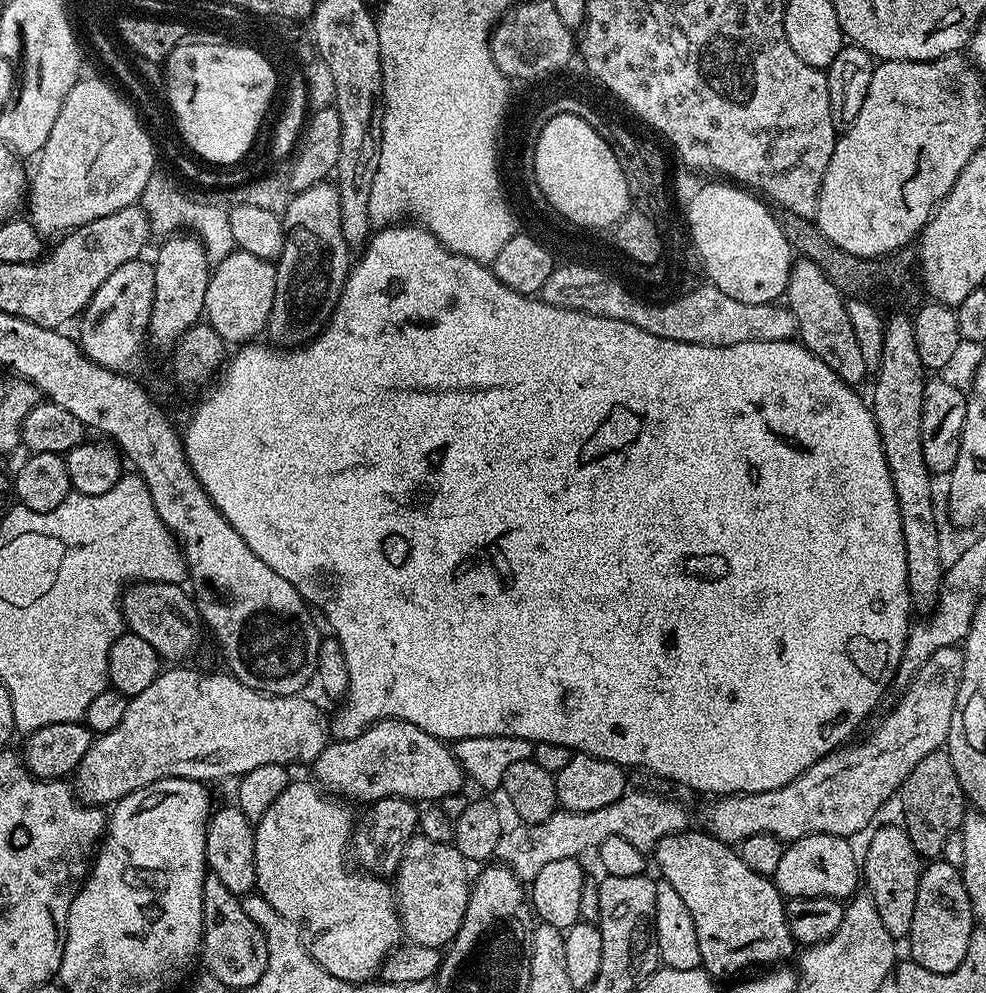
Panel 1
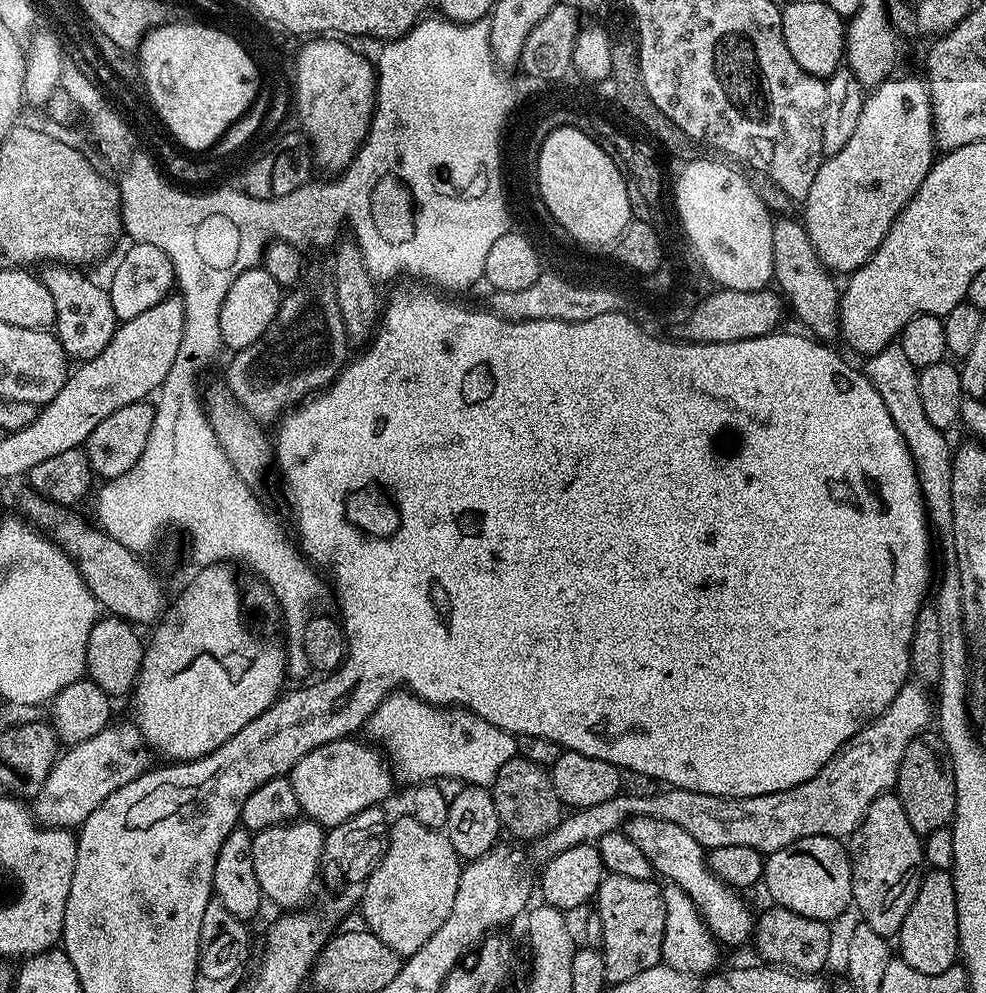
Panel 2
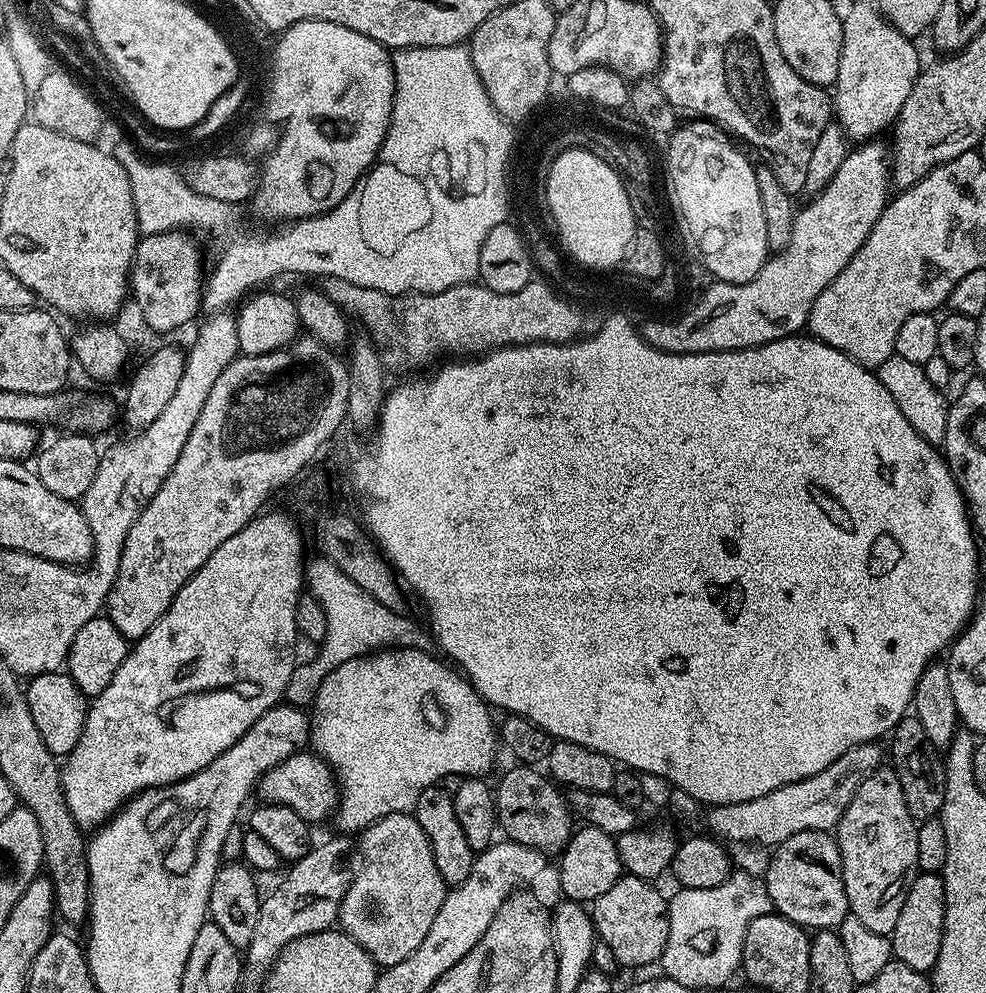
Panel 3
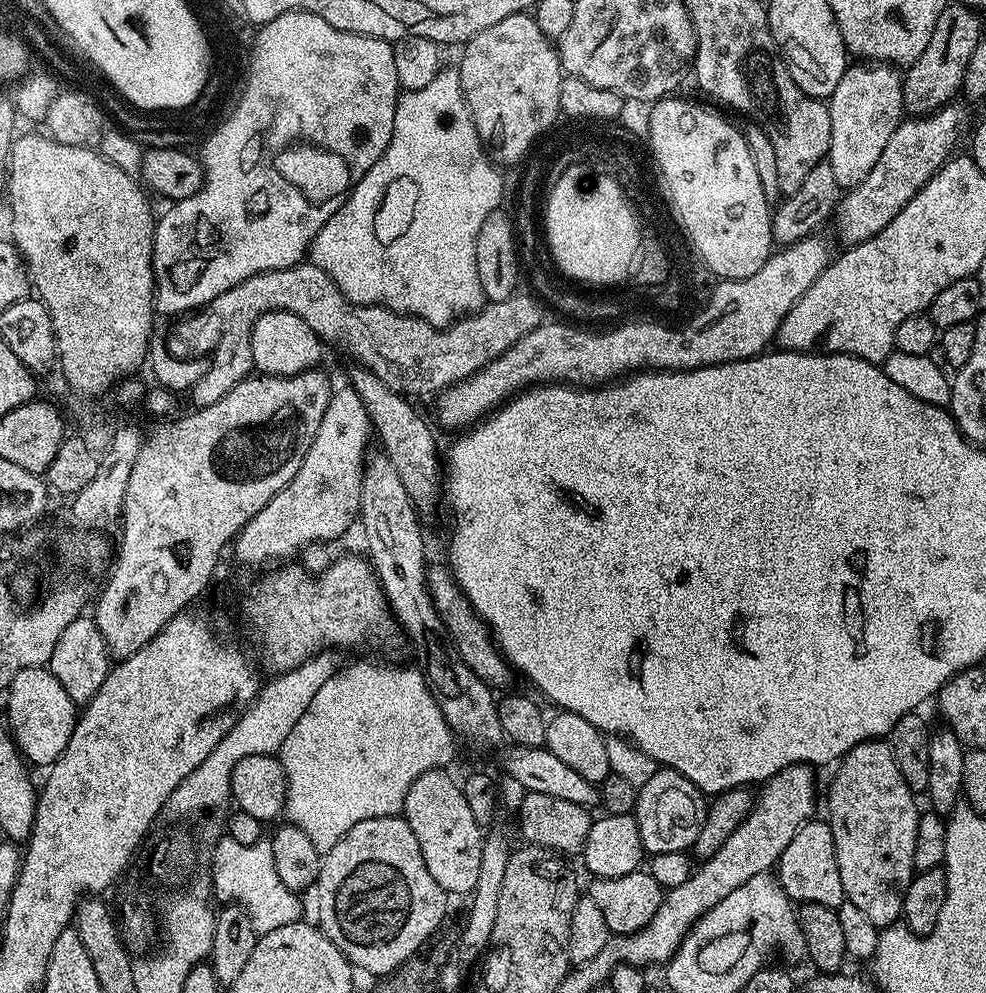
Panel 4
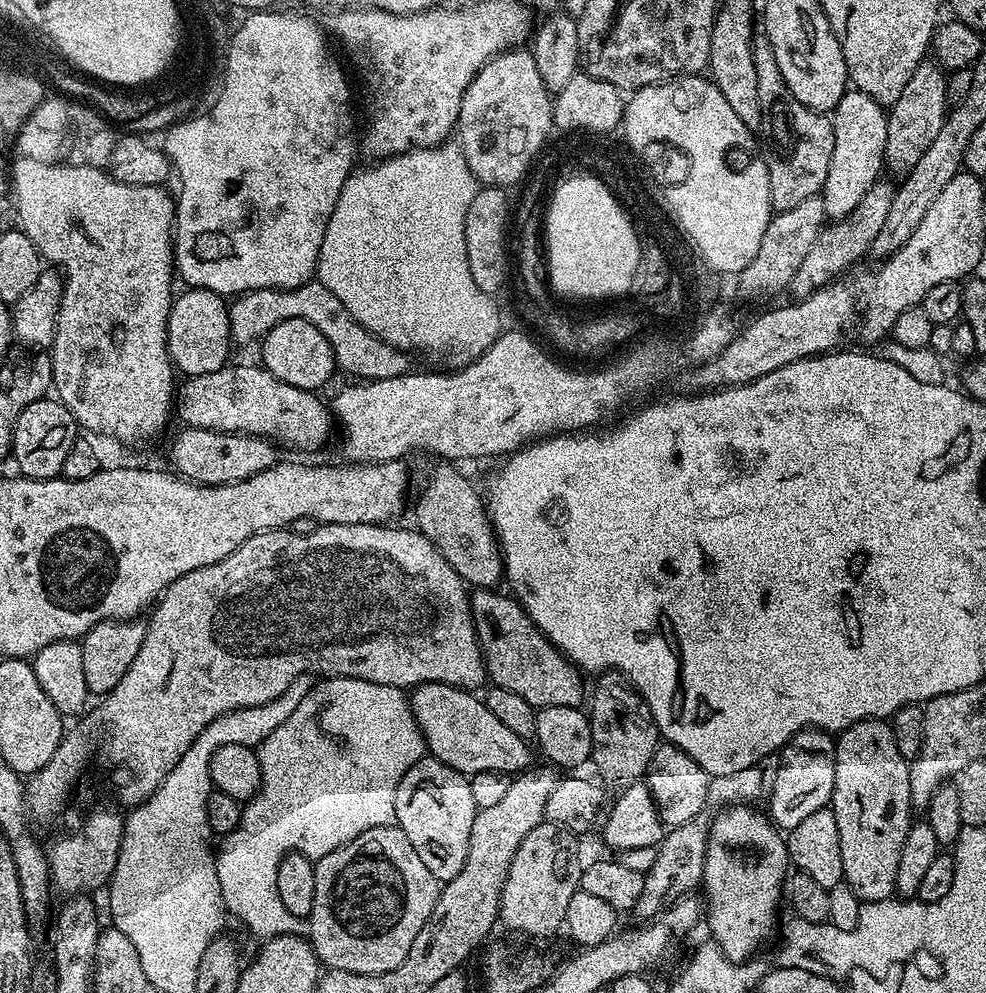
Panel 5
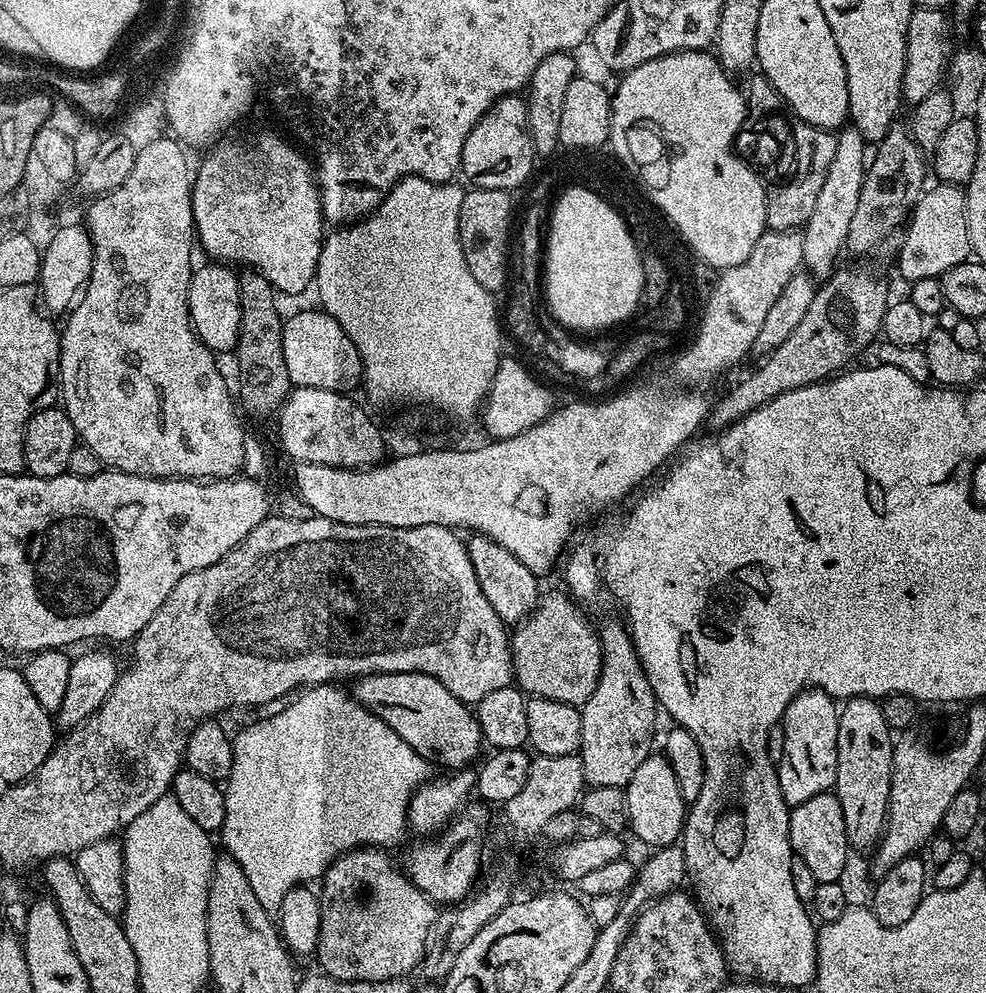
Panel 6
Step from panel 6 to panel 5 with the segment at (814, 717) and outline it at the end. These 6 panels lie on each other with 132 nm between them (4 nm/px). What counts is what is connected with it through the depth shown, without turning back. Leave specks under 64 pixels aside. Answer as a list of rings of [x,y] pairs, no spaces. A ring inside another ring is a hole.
[[[806,728],[784,745],[780,758],[778,778],[766,801],[766,812],[777,829],[791,830],[809,814],[814,814],[814,810],[829,807],[836,773],[836,742],[827,732]]]

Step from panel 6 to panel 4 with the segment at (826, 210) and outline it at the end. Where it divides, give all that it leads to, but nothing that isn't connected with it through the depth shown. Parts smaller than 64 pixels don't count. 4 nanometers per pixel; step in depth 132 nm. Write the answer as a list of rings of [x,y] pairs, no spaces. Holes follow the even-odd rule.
[[[852,62],[842,74],[842,82],[827,101],[830,110],[830,146],[826,163],[834,170],[834,178],[842,190],[858,186],[874,162],[878,162],[890,134],[905,119],[904,81],[891,64],[879,62]]]

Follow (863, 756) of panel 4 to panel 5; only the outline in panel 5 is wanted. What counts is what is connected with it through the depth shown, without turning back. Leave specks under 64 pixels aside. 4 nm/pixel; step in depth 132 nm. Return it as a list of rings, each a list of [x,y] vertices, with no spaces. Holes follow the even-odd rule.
[[[859,720],[845,732],[835,737],[836,773],[830,807],[834,822],[838,822],[838,838],[842,838],[843,883],[849,884],[861,902],[893,899],[896,892],[898,858],[902,858],[902,846],[906,846],[906,834],[914,823],[912,787],[910,786],[910,762],[898,750],[894,742],[891,723],[883,720]]]

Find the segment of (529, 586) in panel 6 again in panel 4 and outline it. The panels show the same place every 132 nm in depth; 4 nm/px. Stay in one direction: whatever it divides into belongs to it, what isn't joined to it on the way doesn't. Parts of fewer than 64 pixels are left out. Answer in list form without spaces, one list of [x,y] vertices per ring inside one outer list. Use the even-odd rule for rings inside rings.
[[[353,367],[347,383],[362,398],[366,412],[372,423],[372,431],[380,436],[379,447],[394,462],[394,470],[398,470],[398,478],[402,478],[402,486],[406,486],[406,494],[417,509],[432,508],[436,499],[442,496],[442,452],[436,449],[436,436],[432,428],[416,413],[411,399],[390,390],[382,378],[371,372],[369,368]]]

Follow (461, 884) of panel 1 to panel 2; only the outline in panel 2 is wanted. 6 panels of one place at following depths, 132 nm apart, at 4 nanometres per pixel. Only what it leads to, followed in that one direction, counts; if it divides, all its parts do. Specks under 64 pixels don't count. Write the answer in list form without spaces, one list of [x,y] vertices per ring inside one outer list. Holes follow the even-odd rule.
[[[400,814],[397,820],[391,821],[388,848],[380,865],[370,874],[358,896],[363,927],[400,957],[414,955],[434,938],[434,930],[450,918],[461,867],[461,858],[443,831],[427,828],[422,822]]]

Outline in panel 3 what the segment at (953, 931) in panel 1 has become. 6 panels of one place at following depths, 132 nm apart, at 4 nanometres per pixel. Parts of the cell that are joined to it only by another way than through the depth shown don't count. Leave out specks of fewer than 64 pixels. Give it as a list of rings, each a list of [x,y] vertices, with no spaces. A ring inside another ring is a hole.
[[[920,872],[908,888],[906,902],[902,902],[898,922],[894,925],[890,937],[893,957],[906,962],[910,970],[918,970],[925,974],[931,973],[932,967],[938,962],[938,950],[942,950],[945,918],[946,890],[943,875],[935,872]]]

